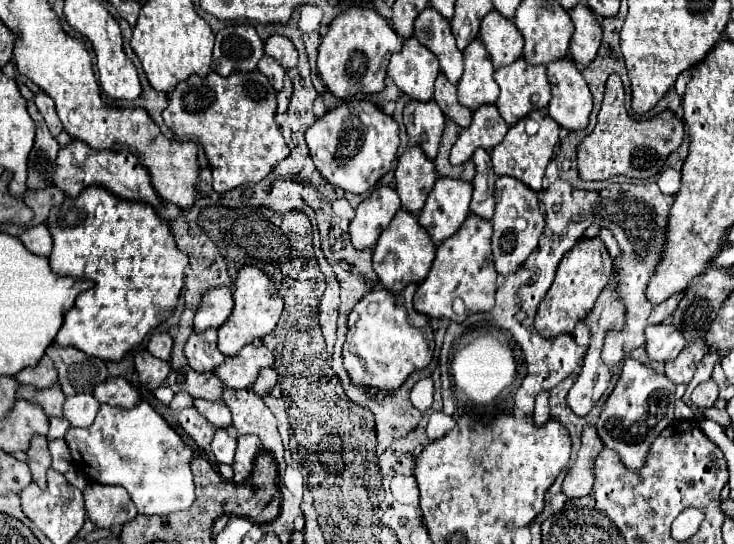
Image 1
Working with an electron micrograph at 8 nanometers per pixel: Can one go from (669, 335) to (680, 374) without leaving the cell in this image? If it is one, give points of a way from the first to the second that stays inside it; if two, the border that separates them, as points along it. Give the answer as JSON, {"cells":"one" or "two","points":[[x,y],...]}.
{"cells":"two","points":[[665,363],[669,360],[674,360],[675,358],[677,358],[677,356],[690,344],[690,341]]}

